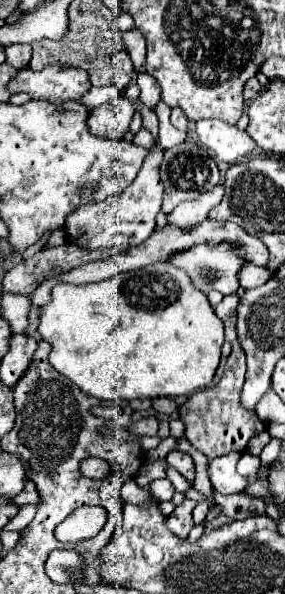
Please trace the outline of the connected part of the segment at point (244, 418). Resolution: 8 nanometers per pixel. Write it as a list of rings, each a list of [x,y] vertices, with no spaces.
[[[231,294],[225,296],[223,302],[215,308],[217,316],[223,320],[225,324],[225,340],[229,340],[233,344],[233,352],[227,358],[225,364],[225,372],[223,378],[219,380],[219,384],[209,386],[201,392],[195,392],[181,408],[179,408],[179,416],[185,424],[185,438],[199,450],[203,452],[209,460],[213,460],[215,456],[223,456],[229,452],[245,452],[245,446],[249,442],[251,436],[259,434],[265,430],[265,424],[257,418],[255,412],[245,410],[239,404],[239,392],[241,386],[245,382],[245,352],[237,342],[237,332],[235,332],[235,324],[237,324],[237,306],[239,306],[239,296]]]

